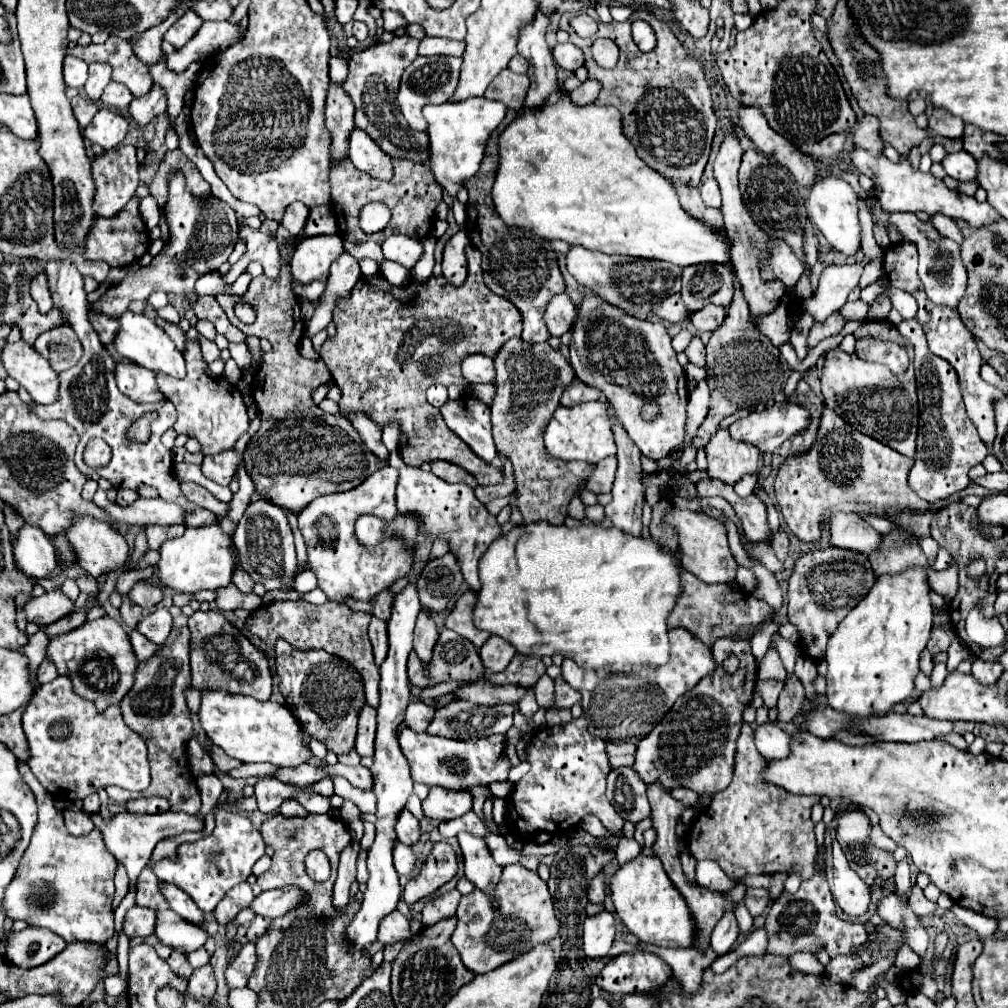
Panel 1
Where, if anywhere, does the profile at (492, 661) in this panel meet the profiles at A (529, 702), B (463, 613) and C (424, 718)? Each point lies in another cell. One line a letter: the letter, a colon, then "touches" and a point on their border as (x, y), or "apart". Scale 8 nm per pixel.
A: apart
B: touches (485, 641)
C: apart

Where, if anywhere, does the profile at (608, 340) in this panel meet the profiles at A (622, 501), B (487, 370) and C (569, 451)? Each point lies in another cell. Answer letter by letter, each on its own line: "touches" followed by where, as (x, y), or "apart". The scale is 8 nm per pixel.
A: touches (623, 430)
B: apart
C: touches (606, 401)

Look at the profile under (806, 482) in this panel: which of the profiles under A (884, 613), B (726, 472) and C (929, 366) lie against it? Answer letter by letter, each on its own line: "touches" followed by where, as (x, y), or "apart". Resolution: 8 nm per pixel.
A: apart
B: apart
C: touches (913, 489)

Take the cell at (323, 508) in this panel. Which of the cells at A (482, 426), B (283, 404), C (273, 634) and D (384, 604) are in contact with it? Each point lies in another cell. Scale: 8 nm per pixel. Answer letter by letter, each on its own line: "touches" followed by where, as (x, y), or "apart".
A: apart
B: touches (343, 491)
C: touches (336, 602)
D: touches (378, 594)

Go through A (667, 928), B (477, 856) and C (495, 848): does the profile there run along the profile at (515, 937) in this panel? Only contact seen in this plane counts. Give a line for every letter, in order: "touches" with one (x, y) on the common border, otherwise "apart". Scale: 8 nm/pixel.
A: apart
B: touches (494, 890)
C: touches (510, 864)

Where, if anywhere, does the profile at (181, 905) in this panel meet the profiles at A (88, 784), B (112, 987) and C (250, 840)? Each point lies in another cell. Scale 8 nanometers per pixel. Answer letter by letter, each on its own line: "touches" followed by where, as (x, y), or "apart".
A: apart
B: apart
C: touches (185, 892)

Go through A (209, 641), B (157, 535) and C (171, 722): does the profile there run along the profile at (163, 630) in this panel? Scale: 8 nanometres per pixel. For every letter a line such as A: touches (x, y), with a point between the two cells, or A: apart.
A: apart
B: apart
C: touches (172, 627)

